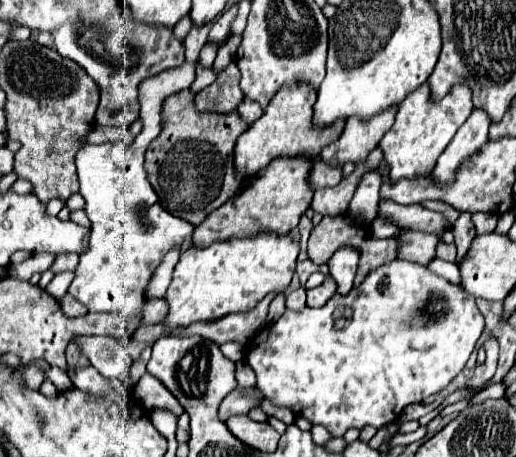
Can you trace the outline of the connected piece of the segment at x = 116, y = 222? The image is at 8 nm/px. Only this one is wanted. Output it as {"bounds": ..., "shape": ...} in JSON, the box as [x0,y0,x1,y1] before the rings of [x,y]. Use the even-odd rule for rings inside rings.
{"bounds":[68,64,196,316],"shape":[[[182,64],[140,84],[140,120],[144,122],[144,130],[136,136],[130,148],[106,142],[96,146],[84,144],[78,150],[76,174],[92,228],[90,246],[80,256],[76,278],[72,280],[68,294],[84,304],[90,312],[116,310],[128,316],[140,316],[142,306],[146,304],[146,286],[164,254],[172,246],[180,246],[194,230],[192,224],[174,218],[160,206],[144,170],[146,148],[162,132],[162,104],[166,96],[190,88],[194,82],[194,72],[196,64]]]}

